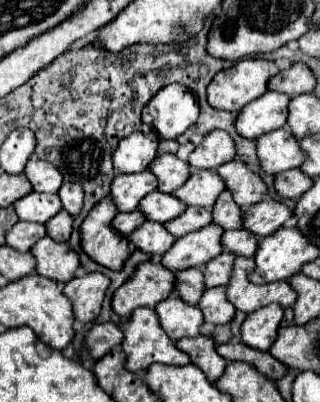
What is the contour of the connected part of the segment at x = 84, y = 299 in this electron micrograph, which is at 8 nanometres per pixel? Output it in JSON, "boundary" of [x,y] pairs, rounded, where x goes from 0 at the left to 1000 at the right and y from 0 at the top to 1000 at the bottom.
{"boundary":[[[266,682],[209,701],[197,731],[228,751],[234,796],[259,806],[291,801],[316,776],[316,751],[334,716],[341,692],[322,682]]]}

